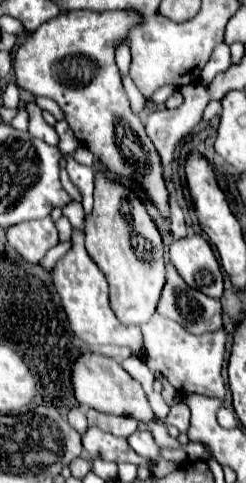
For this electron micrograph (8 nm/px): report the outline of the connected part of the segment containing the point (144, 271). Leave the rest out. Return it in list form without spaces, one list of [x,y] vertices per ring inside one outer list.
[[[96,171],[94,177],[94,213],[84,217],[84,235],[86,235],[86,249],[94,263],[102,269],[110,285],[110,303],[112,311],[124,325],[140,325],[146,323],[158,307],[158,297],[162,295],[162,285],[166,283],[166,253],[162,245],[160,229],[156,227],[154,219],[148,215],[144,201],[140,195],[128,185],[118,179],[112,179],[104,171]]]

